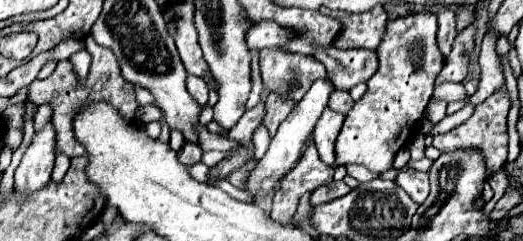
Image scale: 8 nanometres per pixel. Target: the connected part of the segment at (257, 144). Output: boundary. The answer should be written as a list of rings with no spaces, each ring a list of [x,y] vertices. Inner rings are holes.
[[[261,124],[256,131],[253,134],[253,144],[254,144],[254,159],[259,160],[261,159],[265,152],[267,151],[267,148],[269,146],[271,137],[269,135],[269,132],[264,124]]]

